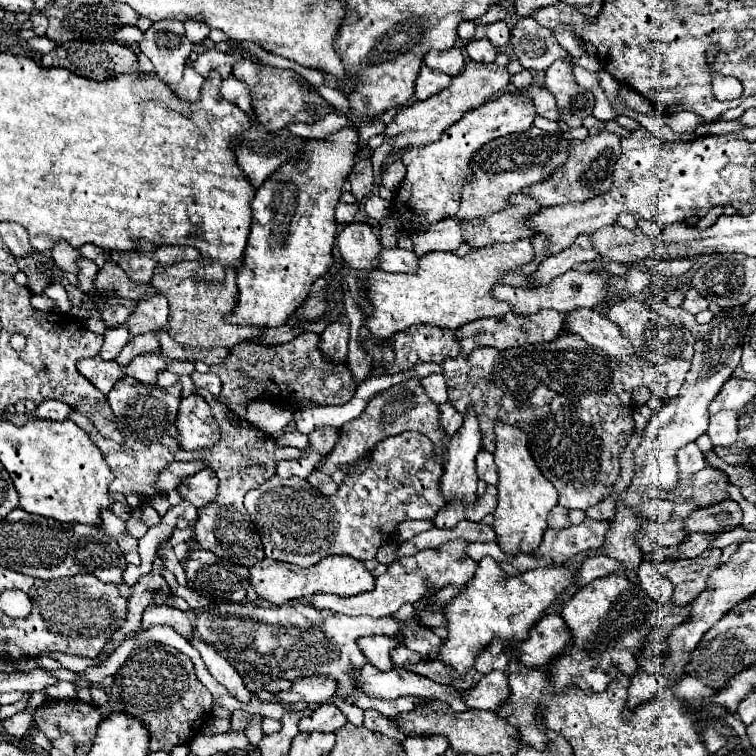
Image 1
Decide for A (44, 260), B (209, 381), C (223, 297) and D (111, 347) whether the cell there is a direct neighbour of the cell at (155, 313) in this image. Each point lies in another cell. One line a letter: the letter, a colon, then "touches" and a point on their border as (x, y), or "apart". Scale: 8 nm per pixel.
A: apart
B: apart
C: touches (168, 308)
D: touches (128, 329)

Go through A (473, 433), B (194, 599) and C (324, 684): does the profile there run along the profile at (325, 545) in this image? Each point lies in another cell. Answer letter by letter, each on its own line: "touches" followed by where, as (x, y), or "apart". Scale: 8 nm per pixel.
A: touches (438, 485)
B: apart
C: apart

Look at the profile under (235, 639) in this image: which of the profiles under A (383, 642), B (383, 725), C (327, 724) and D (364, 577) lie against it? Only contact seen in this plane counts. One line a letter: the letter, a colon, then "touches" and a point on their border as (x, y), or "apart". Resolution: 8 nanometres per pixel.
A: touches (370, 635)
B: touches (362, 718)
C: touches (337, 707)
D: touches (290, 602)

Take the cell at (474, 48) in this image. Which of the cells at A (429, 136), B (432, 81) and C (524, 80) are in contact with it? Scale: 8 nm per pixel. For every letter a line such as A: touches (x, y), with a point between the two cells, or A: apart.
A: touches (486, 62)
B: apart
C: apart

